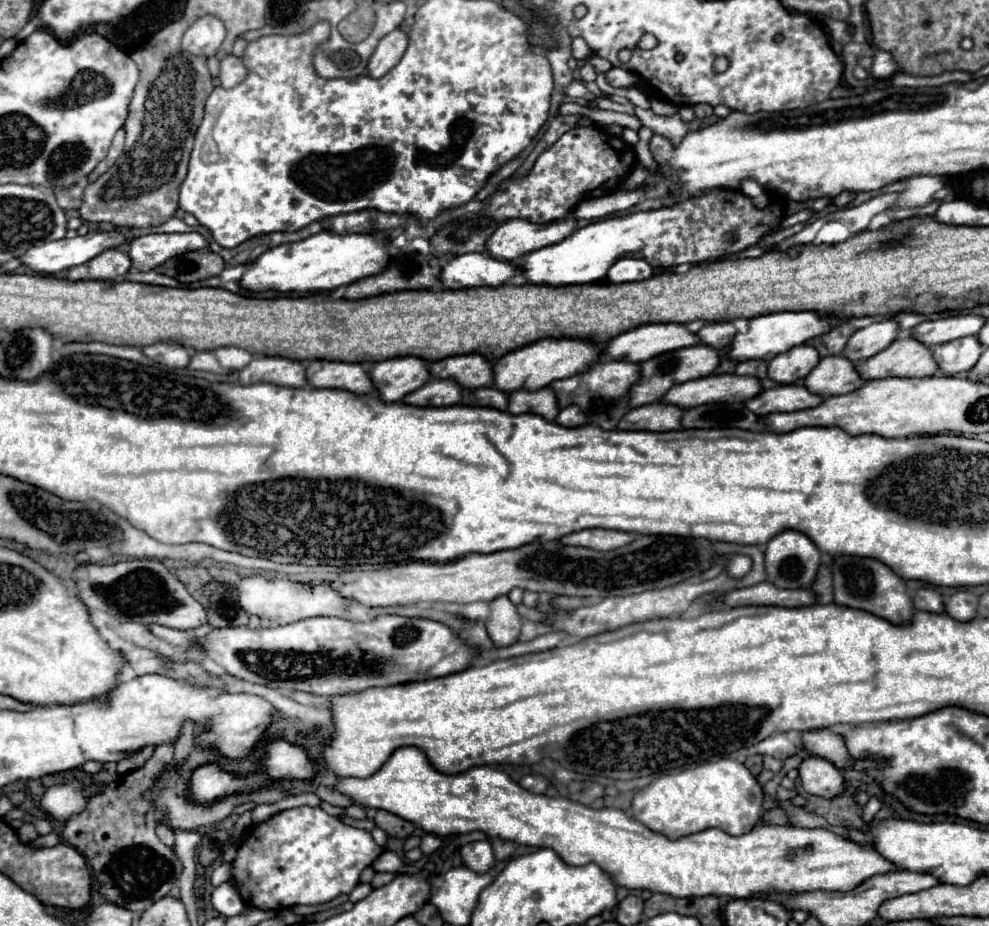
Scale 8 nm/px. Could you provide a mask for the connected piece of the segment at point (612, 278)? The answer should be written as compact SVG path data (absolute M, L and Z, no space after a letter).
M621 258L617 260L609 272L607 272L607 280L613 284L621 284L621 282L637 282L641 278L649 278L653 274L653 268L645 262L645 260L637 260L637 258Z

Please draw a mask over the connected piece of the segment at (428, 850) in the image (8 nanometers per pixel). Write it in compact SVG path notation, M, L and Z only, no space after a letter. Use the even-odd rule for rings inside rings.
M425 834L423 840L421 840L421 846L419 846L419 848L421 848L423 854L429 856L429 854L433 854L439 846L441 846L441 840L439 840L437 836L433 836L433 834Z

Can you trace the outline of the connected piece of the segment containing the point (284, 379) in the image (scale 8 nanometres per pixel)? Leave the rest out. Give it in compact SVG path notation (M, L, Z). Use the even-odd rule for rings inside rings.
M255 356L243 370L239 370L239 384L247 386L255 382L269 382L285 388L303 388L307 386L305 366L287 358Z

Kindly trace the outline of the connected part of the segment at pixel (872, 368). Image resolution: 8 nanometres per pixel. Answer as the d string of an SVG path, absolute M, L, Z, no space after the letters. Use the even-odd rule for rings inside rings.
M897 338L887 350L881 350L873 358L859 362L857 372L863 380L875 378L925 378L937 372L931 350L915 338Z

